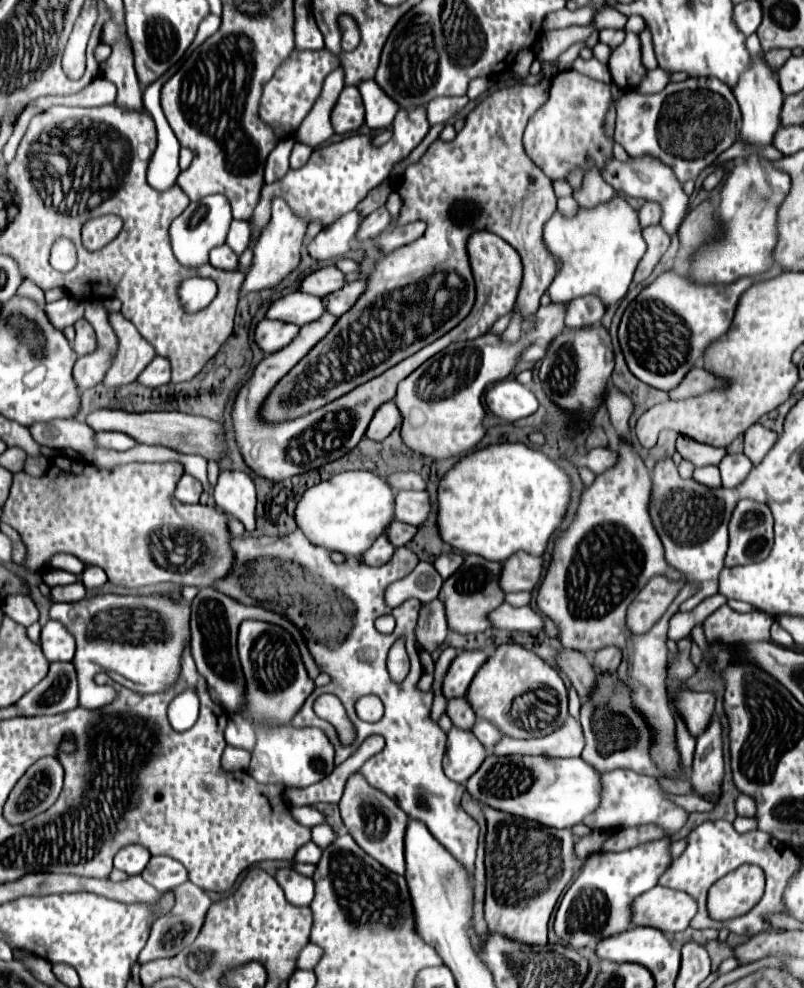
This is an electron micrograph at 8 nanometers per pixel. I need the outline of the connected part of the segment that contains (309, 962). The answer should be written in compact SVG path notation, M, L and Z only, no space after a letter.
M305 945L301 949L301 953L297 955L297 969L313 969L315 961L319 961L321 957L321 949L315 945Z

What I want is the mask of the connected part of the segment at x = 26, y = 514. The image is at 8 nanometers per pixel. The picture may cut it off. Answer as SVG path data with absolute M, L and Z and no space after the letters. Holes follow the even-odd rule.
M57 455L57 457L51 459L49 469L47 469L47 473L43 477L31 477L25 471L13 475L11 493L9 493L9 499L3 505L1 521L9 523L21 535L21 539L25 543L27 557L25 557L25 561L21 565L25 575L41 573L45 567L49 567L51 557L57 555L57 553L71 553L77 559L81 559L85 565L101 567L107 573L109 581L113 585L121 585L121 587L145 587L145 585L155 585L155 583L165 583L165 581L167 583L177 583L181 587L185 587L185 585L191 585L191 587L197 587L197 589L211 587L215 583L215 579L221 579L223 575L229 575L231 567L235 563L235 555L233 555L231 545L229 545L229 529L225 525L227 517L223 513L219 513L215 507L183 505L183 503L175 501L173 491L175 491L175 485L177 485L181 475L183 475L183 465L179 465L179 463L127 463L127 465L119 465L115 469L101 469L101 467L89 465L85 461L71 461L71 459L63 457L63 455ZM207 523L219 523L219 527L215 527L215 531L207 531Z

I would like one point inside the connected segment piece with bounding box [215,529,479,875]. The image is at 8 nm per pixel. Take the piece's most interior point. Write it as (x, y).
(345, 643)

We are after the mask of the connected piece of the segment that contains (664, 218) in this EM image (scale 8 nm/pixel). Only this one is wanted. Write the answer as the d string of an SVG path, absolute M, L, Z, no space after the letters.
M641 157L641 159L629 159L627 163L619 163L617 159L611 159L607 163L607 167L603 169L603 179L619 193L625 193L625 185L629 185L629 195L631 197L643 197L647 201L657 201L661 205L661 227L669 233L669 235L677 235L679 225L683 223L683 219L687 217L687 201L689 197L683 193L681 183L675 179L673 171L663 165L661 161L653 159L653 157Z

